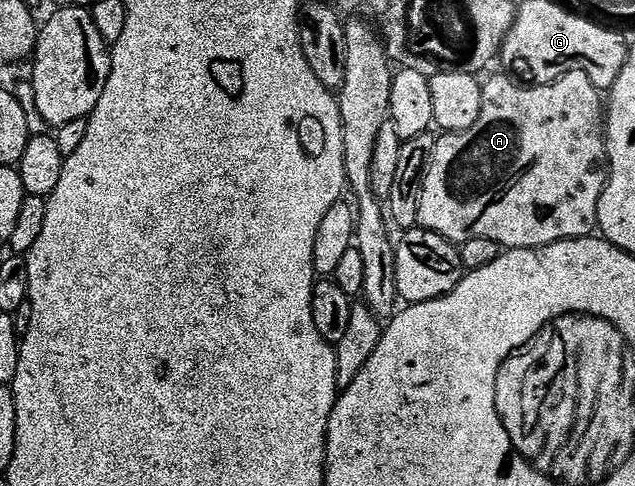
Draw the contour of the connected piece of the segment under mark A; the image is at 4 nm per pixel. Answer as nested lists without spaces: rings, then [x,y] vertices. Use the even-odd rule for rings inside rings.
[[[567,72],[551,84],[534,84],[522,86],[514,82],[508,75],[493,76],[481,85],[483,94],[483,110],[479,110],[479,122],[471,126],[471,130],[462,132],[446,132],[437,136],[435,154],[431,154],[431,166],[423,182],[423,194],[419,202],[417,223],[428,232],[439,234],[458,246],[467,243],[471,238],[491,238],[491,242],[500,244],[502,249],[510,248],[545,248],[560,240],[578,240],[584,236],[594,235],[597,228],[597,211],[599,198],[605,192],[609,153],[605,143],[606,113],[603,111],[602,93],[582,72]]]

